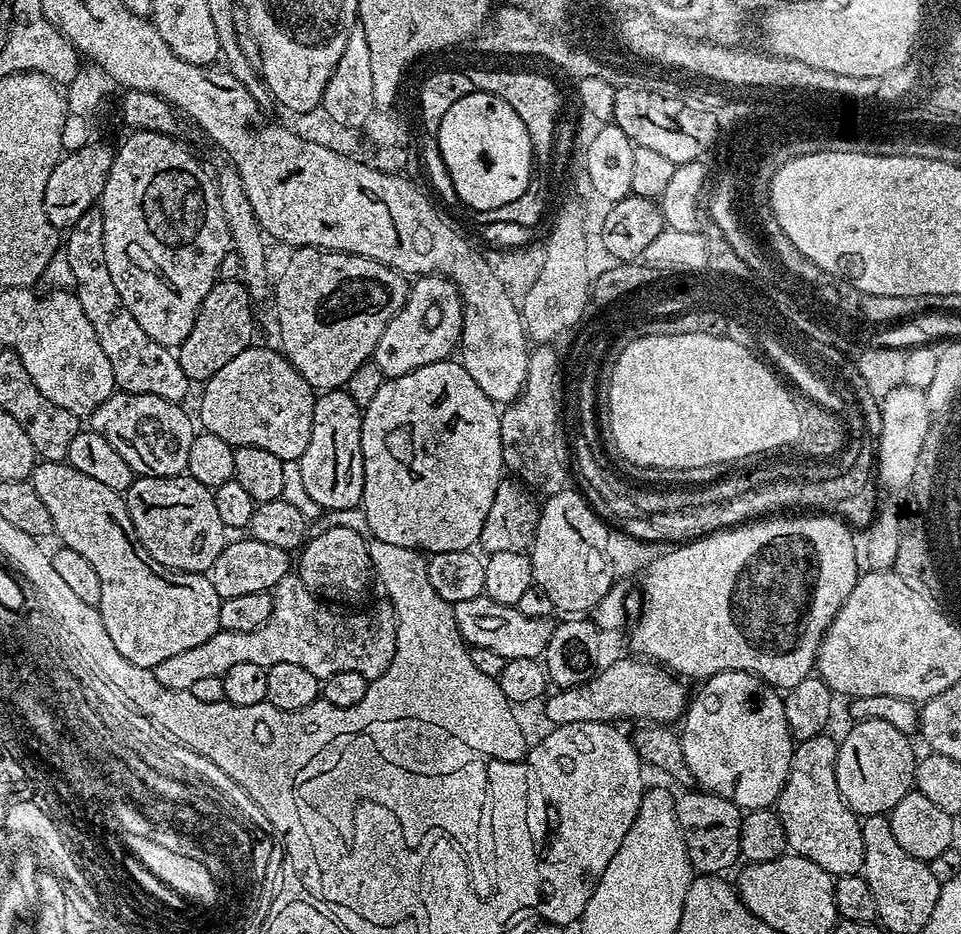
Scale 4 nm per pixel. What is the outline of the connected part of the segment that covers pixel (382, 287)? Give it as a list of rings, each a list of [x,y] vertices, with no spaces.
[[[297,248],[292,253],[290,262],[287,263],[286,270],[280,277],[274,280],[274,298],[276,294],[276,324],[280,327],[280,344],[285,356],[291,360],[292,365],[306,378],[306,382],[313,390],[340,390],[347,385],[348,379],[364,363],[373,359],[378,338],[386,330],[386,326],[398,314],[400,307],[408,300],[410,284],[405,273],[396,271],[395,268],[387,268],[385,264],[379,264],[376,260],[371,260],[368,256],[354,256],[346,252],[330,252],[319,248]]]

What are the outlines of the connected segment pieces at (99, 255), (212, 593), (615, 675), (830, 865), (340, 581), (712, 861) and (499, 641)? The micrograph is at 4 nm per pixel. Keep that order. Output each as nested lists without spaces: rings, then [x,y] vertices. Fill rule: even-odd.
[[[99,206],[86,210],[86,214],[82,214],[82,218],[67,229],[62,252],[68,255],[68,272],[76,283],[74,291],[78,302],[82,302],[82,311],[90,326],[94,326],[94,334],[98,334],[98,343],[106,358],[110,358],[110,370],[114,370],[117,389],[130,394],[154,394],[163,400],[184,402],[190,381],[180,368],[177,353],[154,342],[154,338],[150,338],[146,330],[138,326],[138,322],[134,322],[134,314],[126,310],[122,298],[118,298],[118,289],[110,279],[110,266],[106,266],[104,219]]]
[[[40,462],[32,469],[30,482],[38,490],[38,498],[46,502],[50,518],[54,518],[59,543],[78,550],[98,574],[102,586],[100,617],[114,650],[139,668],[155,669],[173,654],[194,650],[202,642],[221,631],[218,610],[221,598],[202,572],[176,572],[162,566],[142,546],[130,522],[128,507],[121,493],[102,486],[74,470],[67,462]]]
[[[647,658],[631,659],[616,660],[609,668],[601,667],[585,684],[553,691],[543,701],[549,725],[640,720],[636,722],[668,726],[673,723],[671,720],[679,721],[690,703],[690,692],[684,689],[685,681]]]
[[[828,735],[806,738],[793,747],[788,777],[774,811],[786,830],[788,847],[795,855],[810,858],[814,866],[822,866],[834,878],[855,876],[864,866],[861,821],[838,790],[838,740]]]
[[[331,525],[318,536],[313,535],[301,549],[298,575],[308,588],[318,594],[352,596],[372,582],[374,569],[367,539],[350,527]]]
[[[684,790],[681,796],[677,795],[675,797],[676,802],[676,821],[678,822],[678,826],[680,827],[680,832],[684,836],[684,845],[686,846],[686,850],[688,851],[688,857],[690,858],[690,862],[692,863],[693,869],[697,873],[700,874],[724,874],[724,871],[727,870],[728,867],[731,866],[735,860],[739,861],[741,859],[740,854],[740,817],[742,815],[742,810],[738,807],[734,802],[730,802],[724,796],[718,796],[714,792],[710,792],[707,790],[695,790],[696,792],[688,792],[692,790]]]
[[[486,595],[453,603],[452,609],[454,622],[465,644],[472,648],[494,650],[494,654],[502,654],[504,661],[514,658],[540,660],[557,625],[557,621],[552,616],[526,618],[522,610],[518,610],[511,604],[494,602]]]

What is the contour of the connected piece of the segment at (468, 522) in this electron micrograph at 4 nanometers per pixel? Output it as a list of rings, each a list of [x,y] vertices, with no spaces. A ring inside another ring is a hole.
[[[452,358],[430,362],[430,366],[422,366],[410,374],[385,379],[378,394],[374,395],[373,401],[363,409],[360,418],[362,422],[362,458],[364,459],[362,507],[372,535],[382,538],[382,542],[394,542],[394,546],[415,548],[424,554],[471,549],[479,541],[483,523],[486,522],[490,506],[494,503],[495,490],[506,472],[502,458],[502,438],[499,434],[500,416],[501,409],[498,404],[486,394],[482,394],[482,386],[478,386],[478,382],[474,382],[474,378],[466,374],[463,364]]]

